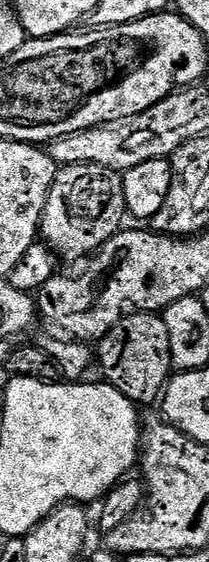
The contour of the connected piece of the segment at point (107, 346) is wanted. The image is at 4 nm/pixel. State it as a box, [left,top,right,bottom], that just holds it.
[98,313,173,405]

